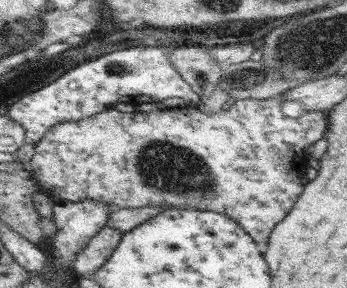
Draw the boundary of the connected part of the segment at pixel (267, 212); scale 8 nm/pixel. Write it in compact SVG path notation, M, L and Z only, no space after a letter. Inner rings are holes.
M275 96L270 99L238 99L228 110L219 110L212 115L206 115L199 107L195 108L186 104L183 108L163 109L152 112L120 112L110 107L108 110L87 117L82 121L67 121L55 125L41 139L35 148L32 159L26 165L38 180L40 186L50 195L56 197L56 203L86 201L87 199L101 201L110 207L110 212L114 213L120 209L138 209L139 207L148 207L155 205L156 207L192 209L198 211L213 211L214 213L224 213L226 217L232 218L241 226L243 230L255 242L264 243L272 231L272 227L284 219L284 215L292 209L296 197L300 197L302 193L302 183L300 179L304 177L304 169L306 169L306 147L316 143L328 131L328 120L325 120L320 111L305 111L301 116L292 118L282 114L280 110L281 96ZM274 185L274 203L260 203L260 201L272 201L270 195L270 187Z

